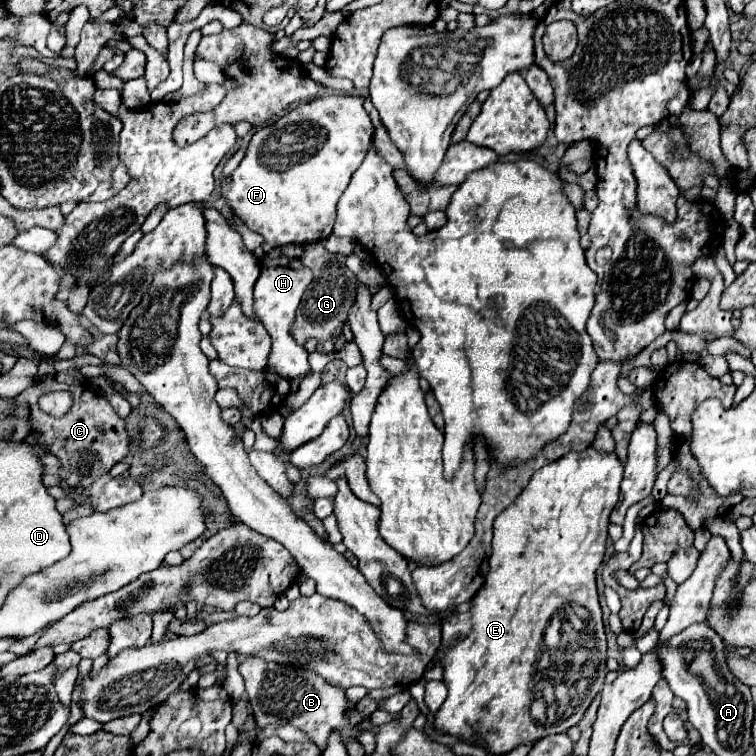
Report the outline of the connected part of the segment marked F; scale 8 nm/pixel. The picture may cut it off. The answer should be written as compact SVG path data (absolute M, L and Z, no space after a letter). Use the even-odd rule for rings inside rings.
M324 95L324 97L316 97L314 101L308 101L308 103L300 103L296 109L288 111L284 117L280 117L276 123L268 125L268 127L262 127L258 129L254 135L252 135L252 141L246 149L246 155L242 159L242 163L238 165L238 169L232 173L230 181L222 179L222 195L226 197L228 205L232 207L232 211L246 223L248 229L252 229L254 233L260 233L264 237L264 241L270 245L270 247L280 247L280 245L288 245L288 243L312 243L312 241L324 241L326 237L330 237L332 233L332 225L334 225L334 219L336 219L336 203L338 199L342 197L344 189L348 187L350 183L350 177L352 173L358 169L358 165L364 161L370 145L372 145L372 135L374 135L374 127L370 123L370 117L364 109L364 97L356 97L356 95ZM298 143L304 143L308 145L304 151L296 151L296 153L290 153L290 155L280 155L278 149L282 145L298 145Z

